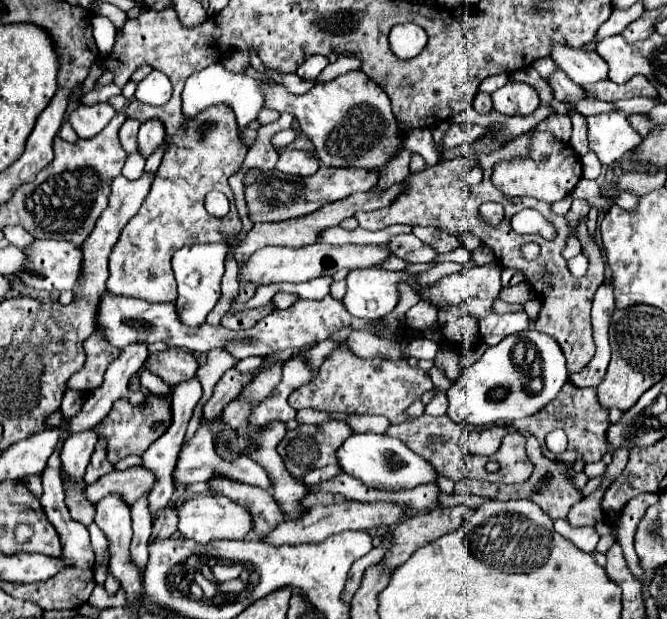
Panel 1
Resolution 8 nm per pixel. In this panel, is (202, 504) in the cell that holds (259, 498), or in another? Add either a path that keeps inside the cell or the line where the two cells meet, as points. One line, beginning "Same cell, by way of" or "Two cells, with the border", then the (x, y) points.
Two cells, with the border (210, 492), (212, 494), (225, 495), (234, 504), (240, 505), (246, 509), (246, 512), (249, 512), (250, 520), (252, 520), (252, 535)

